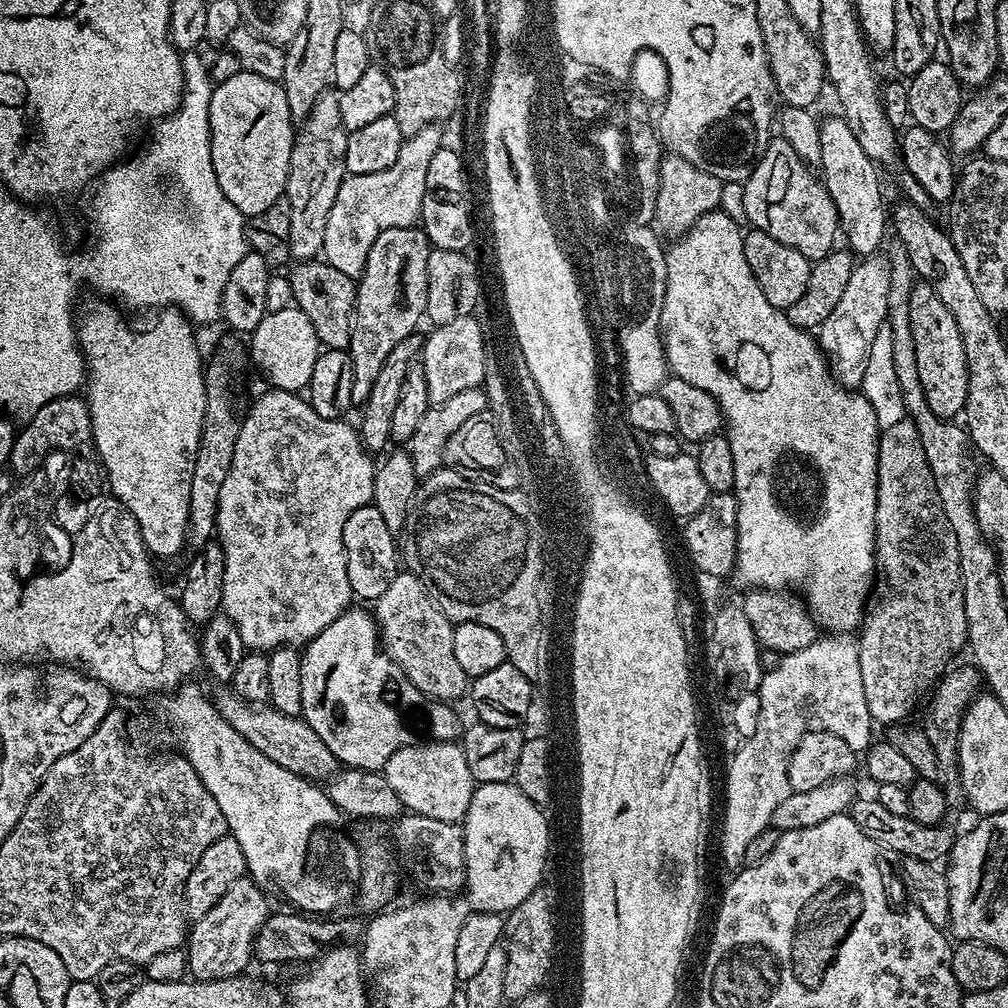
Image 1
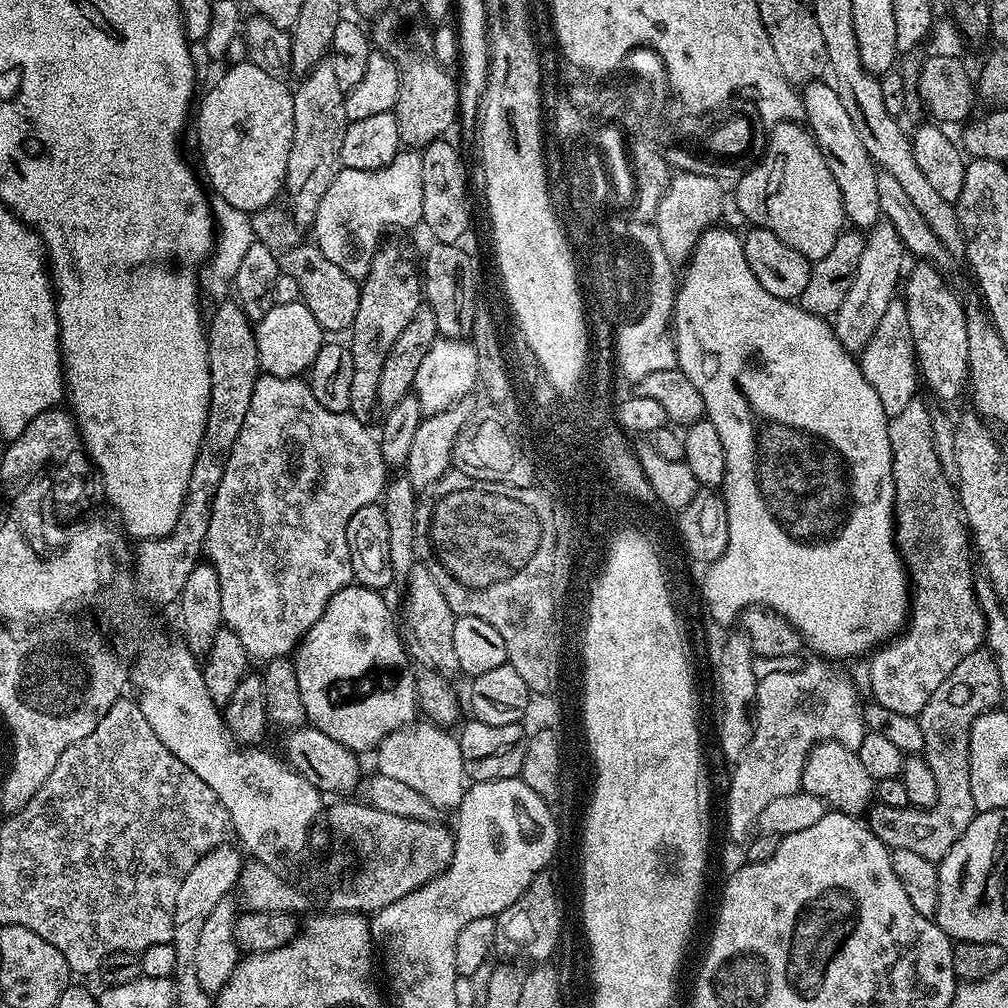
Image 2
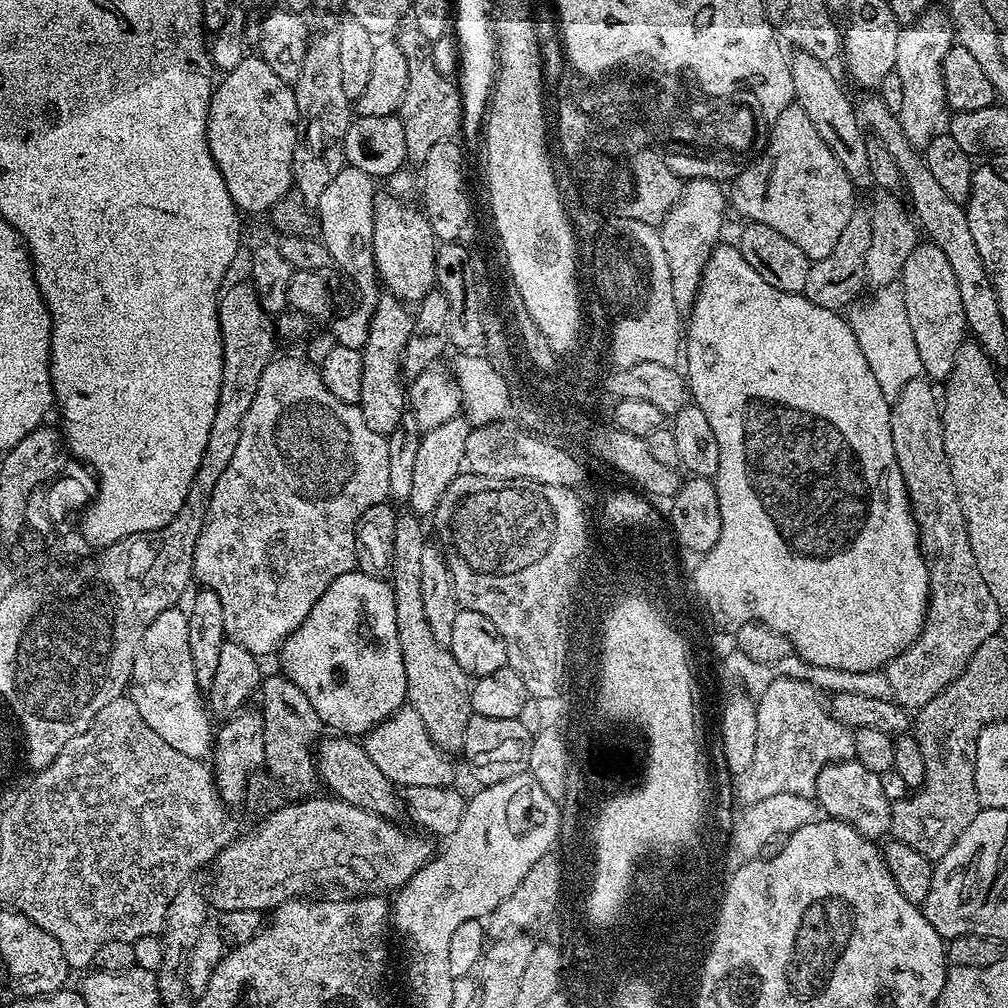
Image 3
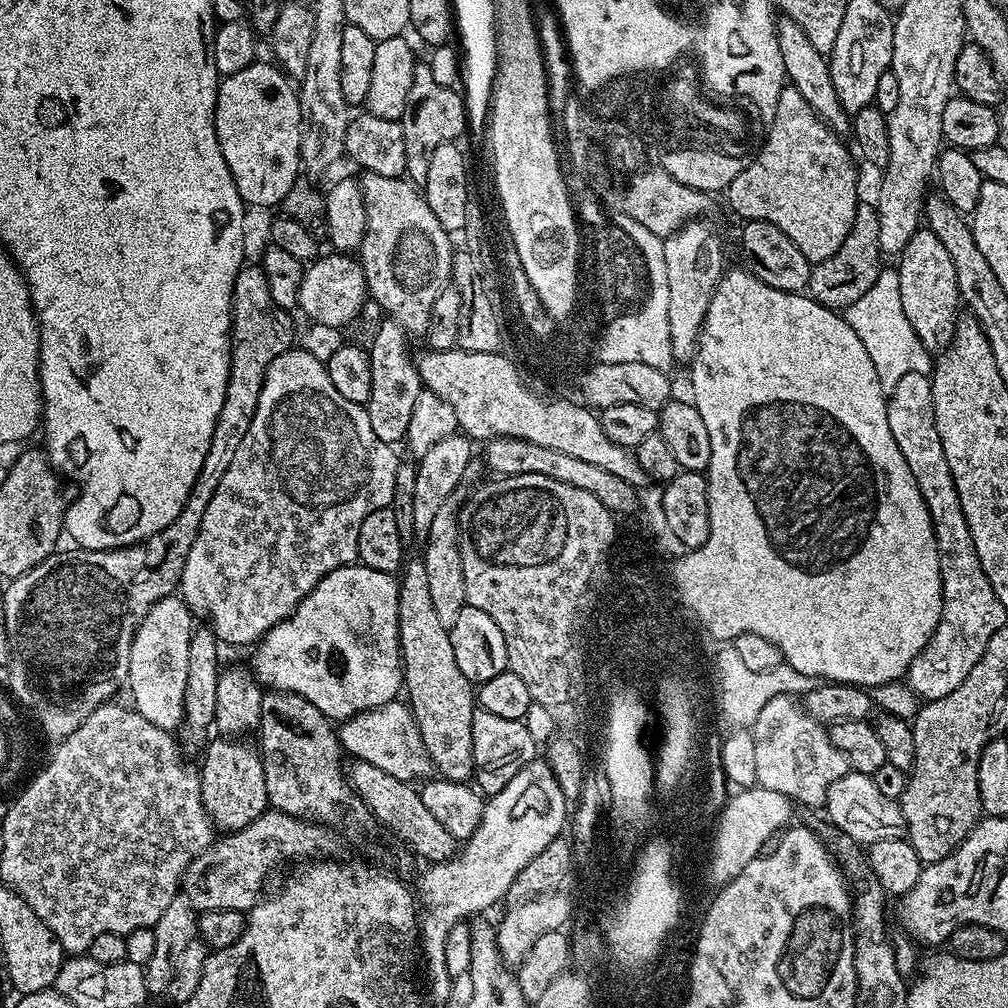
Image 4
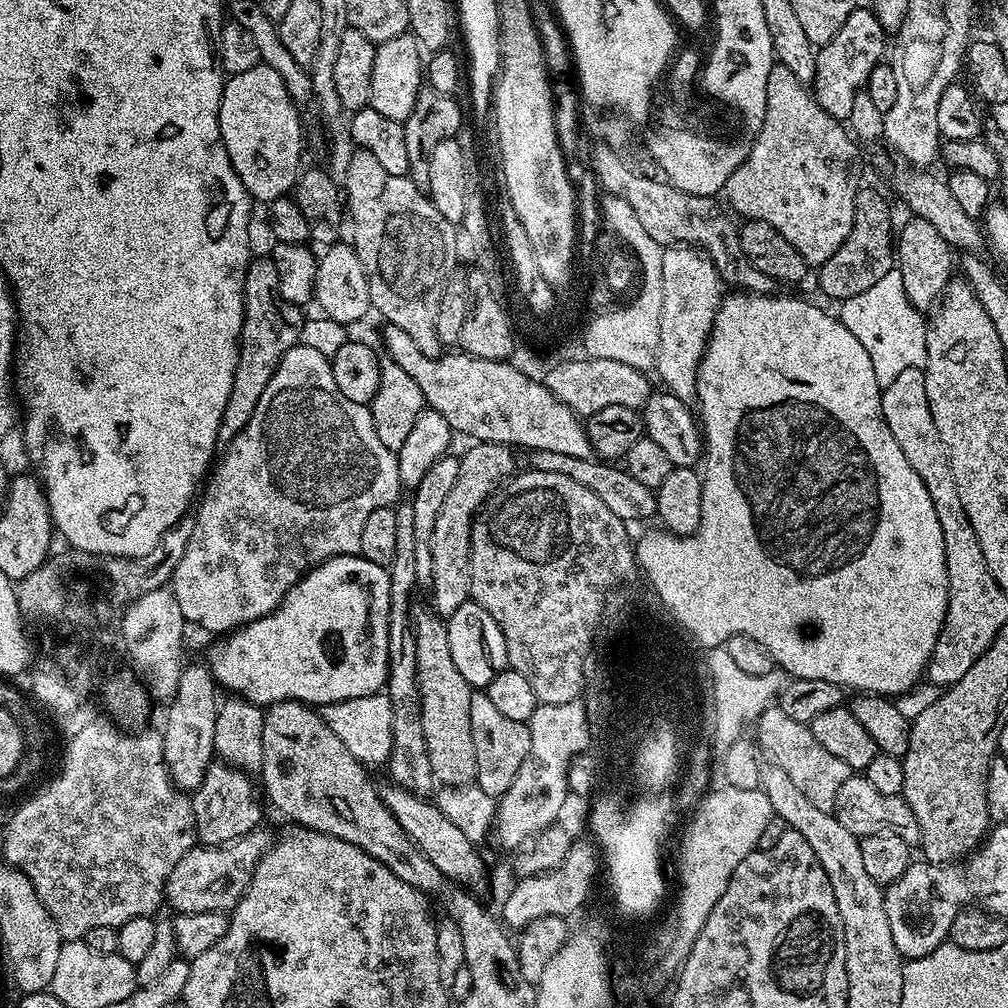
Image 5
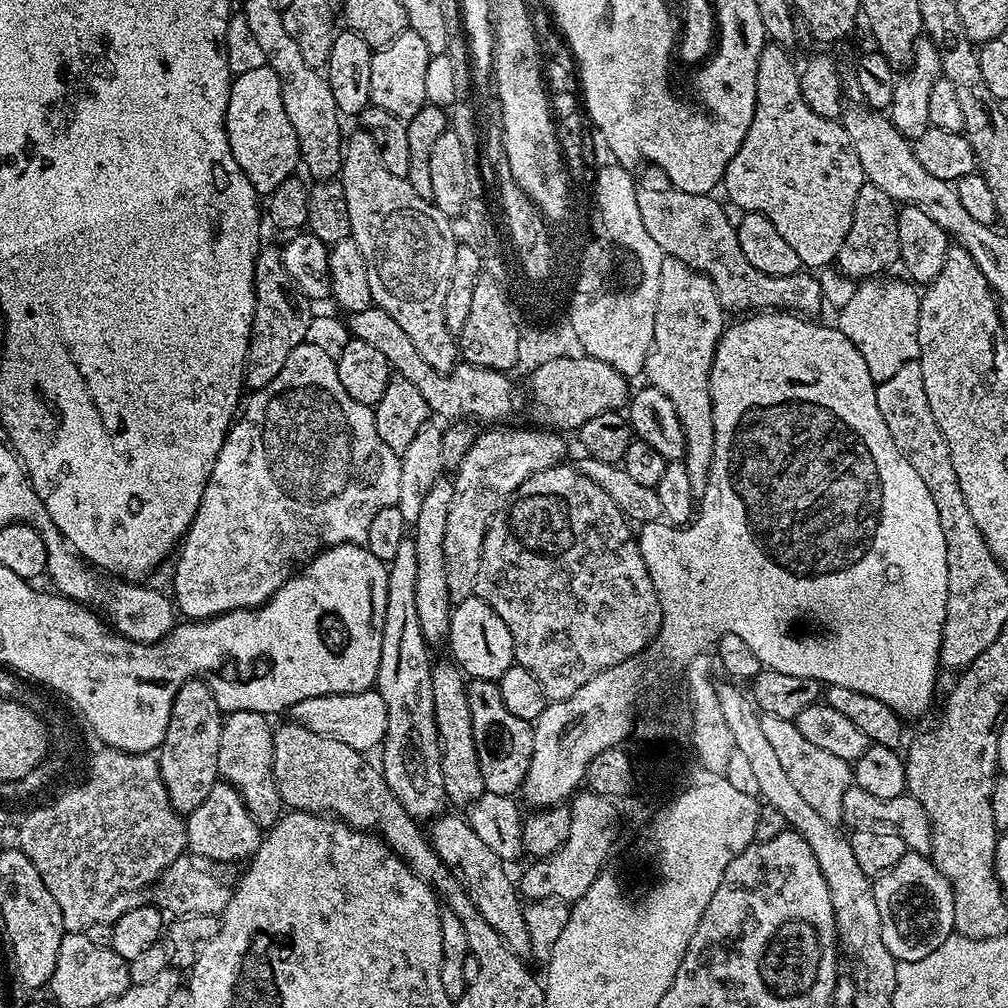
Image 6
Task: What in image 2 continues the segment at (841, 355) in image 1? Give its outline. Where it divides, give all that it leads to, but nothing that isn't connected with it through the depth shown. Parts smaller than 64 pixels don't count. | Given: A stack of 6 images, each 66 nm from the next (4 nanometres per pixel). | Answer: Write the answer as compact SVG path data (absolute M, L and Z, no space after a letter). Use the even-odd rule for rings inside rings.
M881 218L874 227L867 229L862 258L858 261L858 274L854 274L854 282L850 282L846 302L838 306L831 321L838 342L842 342L847 352L860 354L870 342L878 322L882 320L882 314L886 314L886 306L890 306L901 287L902 277L906 272L904 256L906 257L904 242L891 221Z

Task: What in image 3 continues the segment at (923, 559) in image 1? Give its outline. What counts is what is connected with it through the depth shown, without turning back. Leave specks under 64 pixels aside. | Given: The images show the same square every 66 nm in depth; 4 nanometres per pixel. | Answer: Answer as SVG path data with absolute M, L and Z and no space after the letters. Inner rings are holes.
M927 378L906 382L902 394L891 405L890 430L894 438L894 454L908 487L912 515L920 529L920 549L928 561L928 613L924 629L912 647L898 654L886 665L886 673L897 704L919 710L950 682L954 682L970 662L974 650L986 638L1001 631L1000 607L990 594L974 562L974 550L966 530L958 490L944 449L942 404L933 381Z

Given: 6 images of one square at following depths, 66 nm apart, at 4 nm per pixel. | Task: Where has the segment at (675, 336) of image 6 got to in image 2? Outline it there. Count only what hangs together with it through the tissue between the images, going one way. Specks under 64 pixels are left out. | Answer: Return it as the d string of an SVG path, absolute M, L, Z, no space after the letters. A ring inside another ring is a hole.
M677 171L668 181L668 189L658 202L654 225L661 239L666 257L675 266L687 265L692 259L692 251L702 238L706 229L713 227L721 219L726 193L712 174L701 174L699 171Z

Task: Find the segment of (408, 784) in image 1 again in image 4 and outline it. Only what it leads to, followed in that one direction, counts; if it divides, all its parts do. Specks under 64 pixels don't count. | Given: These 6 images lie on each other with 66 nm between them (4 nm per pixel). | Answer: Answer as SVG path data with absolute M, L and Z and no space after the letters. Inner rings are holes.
M397 698L348 717L339 725L338 735L341 749L347 755L349 752L349 757L370 762L370 766L378 766L378 770L386 770L386 774L394 774L394 778L417 782L433 775L432 760L424 749L416 719L403 699Z

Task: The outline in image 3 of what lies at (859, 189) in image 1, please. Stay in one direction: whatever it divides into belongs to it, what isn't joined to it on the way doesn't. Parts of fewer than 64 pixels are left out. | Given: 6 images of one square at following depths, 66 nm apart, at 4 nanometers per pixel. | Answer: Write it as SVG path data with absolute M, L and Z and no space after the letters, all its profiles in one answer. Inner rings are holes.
M797 51L791 57L792 77L794 78L795 103L800 105L802 110L814 122L814 130L822 137L822 142L830 146L830 150L838 162L842 162L842 170L852 179L856 186L872 184L870 174L869 155L865 129L860 123L860 117L856 115L854 100L848 97L848 92L836 81L836 76L831 72L825 61L814 58L812 54Z

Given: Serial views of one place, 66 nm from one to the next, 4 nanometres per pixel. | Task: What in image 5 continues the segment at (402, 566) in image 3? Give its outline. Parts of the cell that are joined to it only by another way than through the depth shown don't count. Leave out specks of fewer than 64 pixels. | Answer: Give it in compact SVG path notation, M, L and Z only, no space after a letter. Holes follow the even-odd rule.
M425 608L415 609L412 629L416 632L416 681L420 691L420 717L422 734L426 738L426 754L430 758L433 777L443 787L467 788L475 785L478 770L478 758L474 758L474 734L470 730L470 698L474 689L466 682L466 678L462 678L454 657L450 655L447 623L435 611Z

